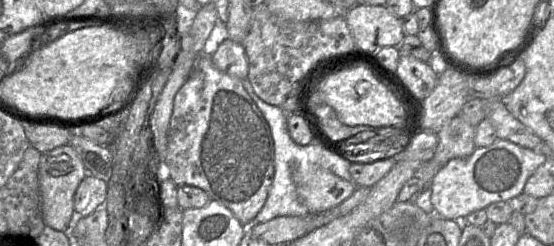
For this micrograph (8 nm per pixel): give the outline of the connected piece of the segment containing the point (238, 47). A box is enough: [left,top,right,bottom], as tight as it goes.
[210,38,248,79]

